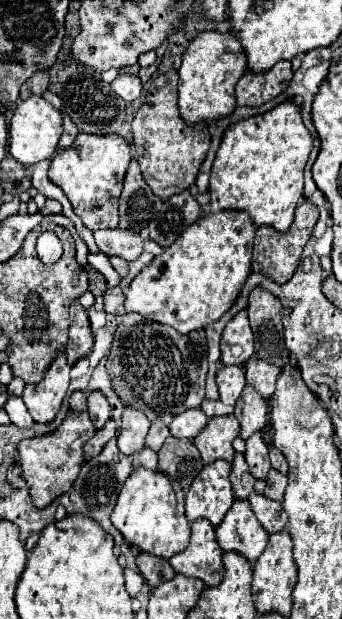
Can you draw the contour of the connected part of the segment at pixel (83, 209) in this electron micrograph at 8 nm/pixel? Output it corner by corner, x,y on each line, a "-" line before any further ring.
79,134
71,148
55,152
49,168
49,180
65,192
75,214
83,220
83,224
89,230
115,228
119,222
117,216
119,194
123,188
129,162
131,162
131,150
125,138
117,134
111,136

